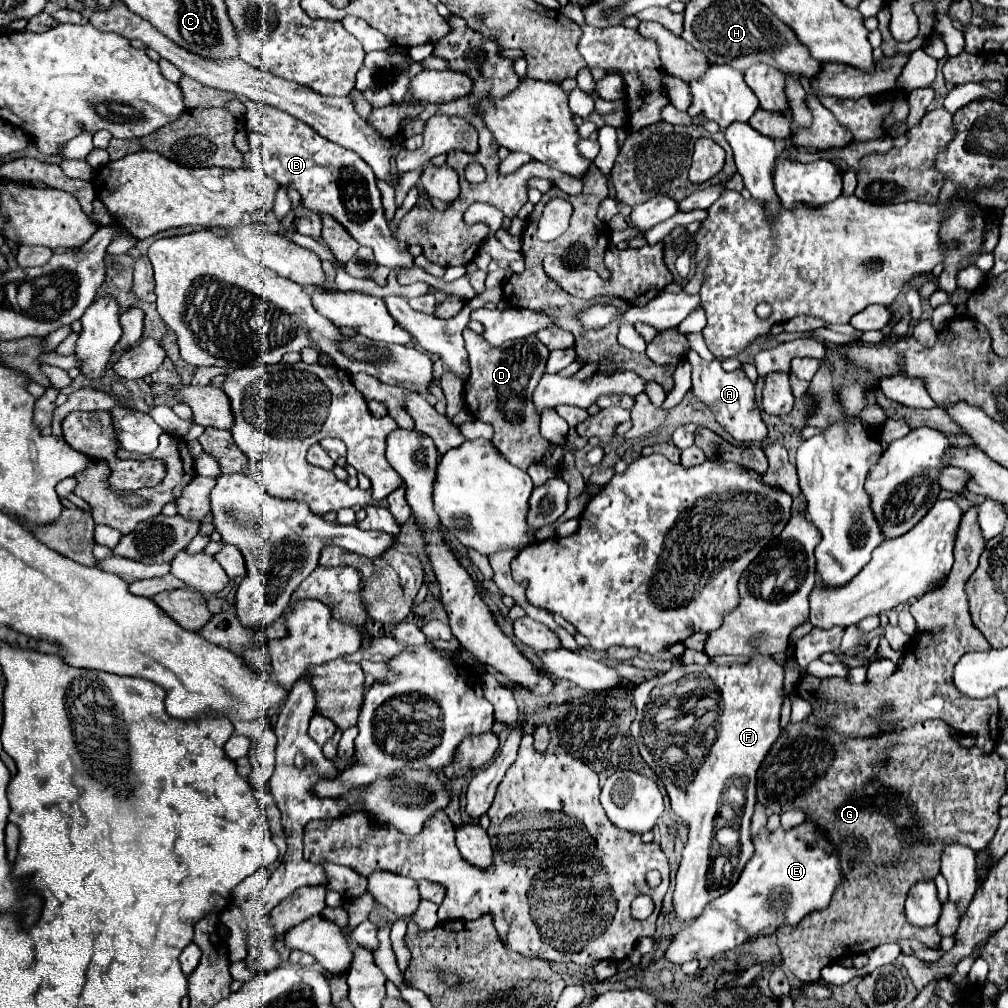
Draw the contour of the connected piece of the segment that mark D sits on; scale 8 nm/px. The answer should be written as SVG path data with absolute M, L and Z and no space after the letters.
M470 328L464 330L466 350L470 358L470 376L464 382L464 406L476 420L494 426L494 446L520 470L542 460L550 442L540 434L540 412L534 412L530 400L538 380L544 374L548 348L536 338L526 336L522 340L506 342L500 348L492 348L480 334Z

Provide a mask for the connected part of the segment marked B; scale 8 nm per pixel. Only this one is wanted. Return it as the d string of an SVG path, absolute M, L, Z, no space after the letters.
M244 100L244 106L244 128L252 154L262 156L264 170L278 184L298 190L306 210L328 214L338 220L358 244L374 250L378 264L388 266L394 272L414 266L414 256L410 254L408 244L398 242L388 228L382 208L382 194L376 186L372 168L356 152L318 136L318 132L314 132L308 124L270 104Z

